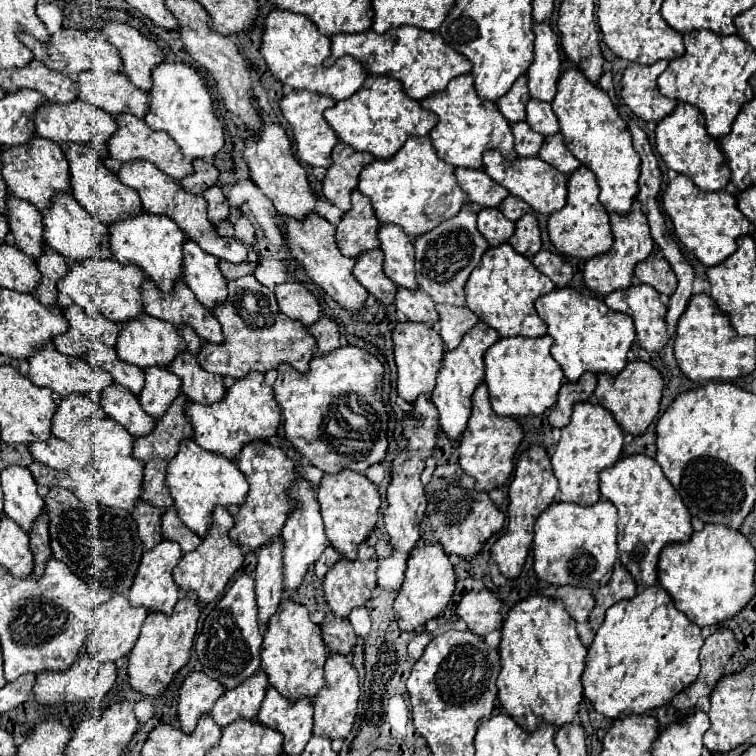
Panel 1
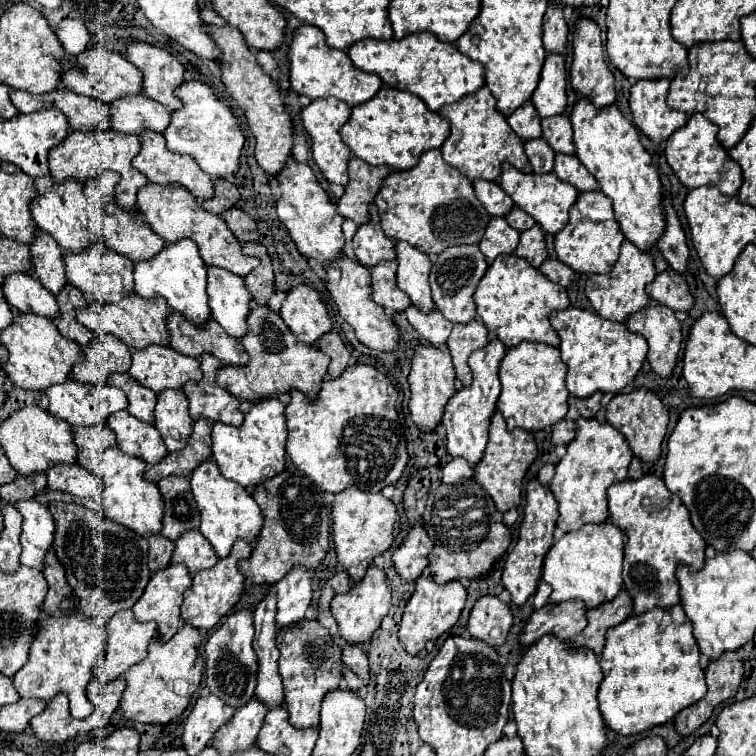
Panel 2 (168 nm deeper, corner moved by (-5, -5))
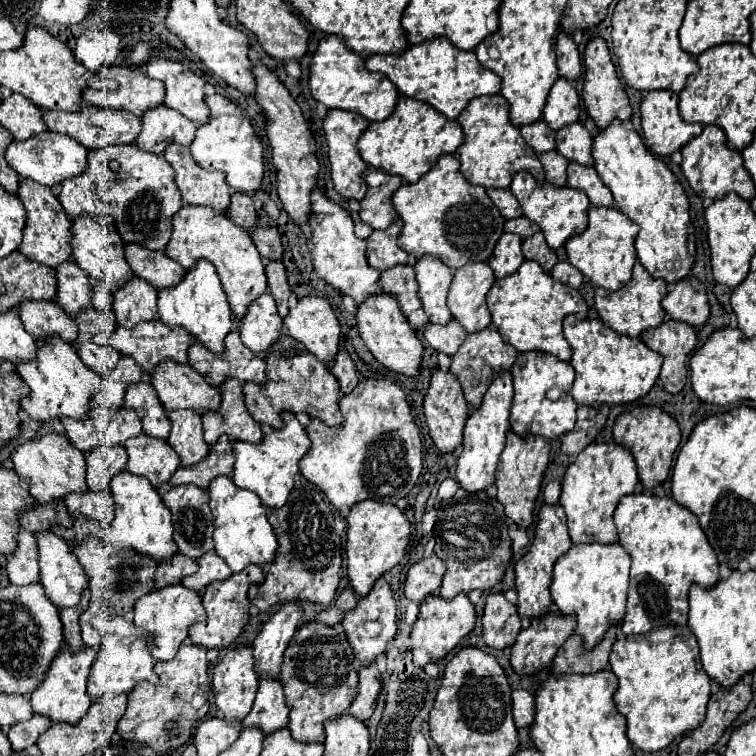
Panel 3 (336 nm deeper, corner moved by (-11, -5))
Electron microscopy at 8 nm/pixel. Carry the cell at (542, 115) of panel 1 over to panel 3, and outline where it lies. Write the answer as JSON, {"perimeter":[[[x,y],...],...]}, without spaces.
{"perimeter":[[[574,122],[572,126],[564,126],[556,132],[556,150],[572,162],[578,162],[582,166],[594,166],[592,140],[594,134],[590,134],[584,124]]]}

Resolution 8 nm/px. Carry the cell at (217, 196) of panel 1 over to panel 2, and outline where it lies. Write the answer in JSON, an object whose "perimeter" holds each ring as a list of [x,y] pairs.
{"perimeter":[[[228,208],[226,214],[222,214],[222,218],[240,242],[252,242],[252,240],[256,242],[258,240],[256,222],[248,214],[244,214],[240,208]]]}

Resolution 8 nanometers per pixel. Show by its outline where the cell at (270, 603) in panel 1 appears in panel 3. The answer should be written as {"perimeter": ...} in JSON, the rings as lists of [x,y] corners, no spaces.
{"perimeter":[[[260,680],[256,702],[252,712],[244,718],[242,728],[258,728],[262,734],[272,734],[288,726],[288,706],[282,696],[280,682]]]}

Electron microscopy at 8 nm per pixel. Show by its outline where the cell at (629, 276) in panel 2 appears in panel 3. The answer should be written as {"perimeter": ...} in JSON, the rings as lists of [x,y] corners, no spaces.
{"perimeter":[[[636,262],[634,272],[632,272],[632,280],[622,290],[608,292],[604,288],[598,288],[594,302],[596,302],[596,310],[600,314],[600,320],[608,328],[612,328],[618,334],[624,334],[628,338],[638,338],[644,330],[660,326],[664,322],[664,318],[666,318],[666,312],[662,308],[664,294],[668,294],[668,286],[664,286],[664,282],[660,282],[660,280],[654,280],[644,270],[644,266],[640,266],[640,262]]]}

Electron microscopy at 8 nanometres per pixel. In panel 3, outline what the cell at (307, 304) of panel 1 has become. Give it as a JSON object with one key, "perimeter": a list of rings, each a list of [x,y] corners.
{"perimeter":[[[308,296],[298,300],[284,318],[286,334],[302,342],[316,358],[330,368],[340,346],[340,324],[324,298]]]}

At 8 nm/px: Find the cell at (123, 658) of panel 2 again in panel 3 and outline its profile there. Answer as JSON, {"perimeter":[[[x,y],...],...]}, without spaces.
{"perimeter":[[[114,618],[100,636],[102,636],[102,646],[96,654],[96,662],[92,664],[92,670],[88,676],[88,694],[92,702],[98,702],[100,698],[128,694],[138,682],[144,682],[144,680],[150,684],[158,684],[152,656],[148,654],[148,646],[144,646],[146,634],[140,628],[136,628],[132,622],[124,618]]]}

